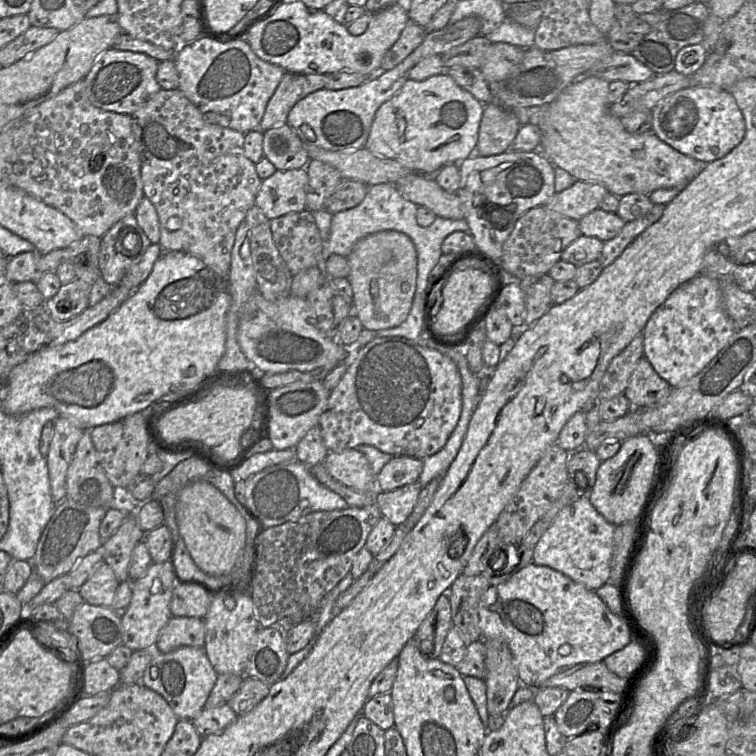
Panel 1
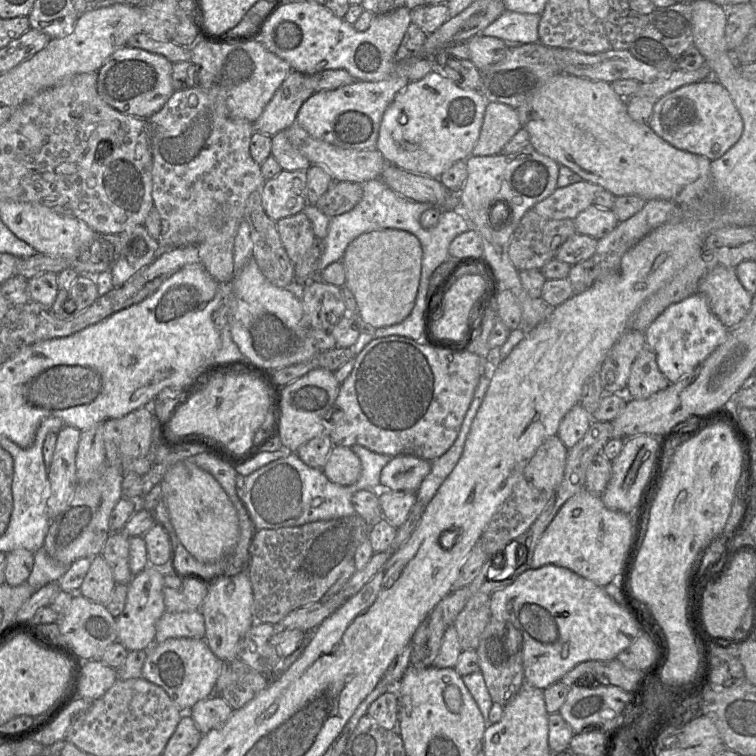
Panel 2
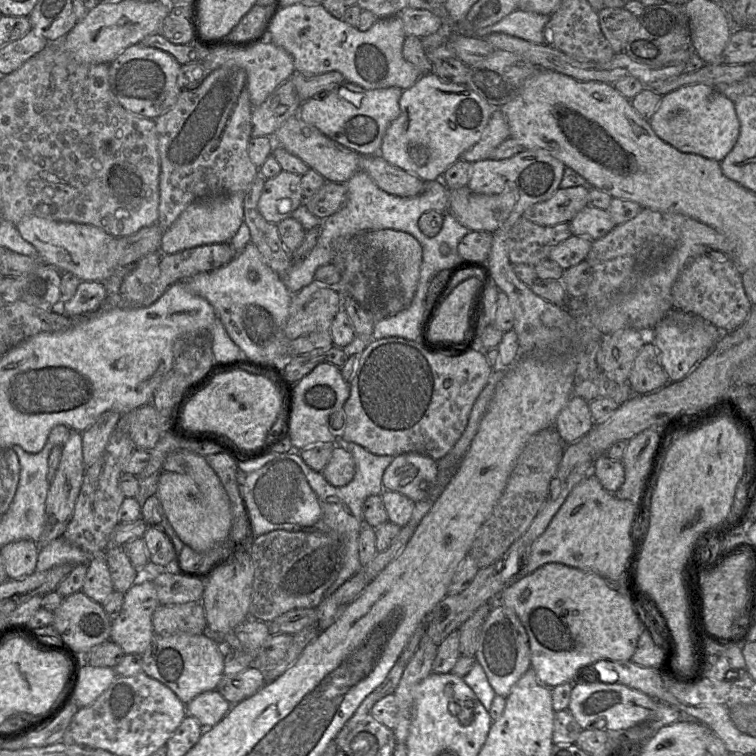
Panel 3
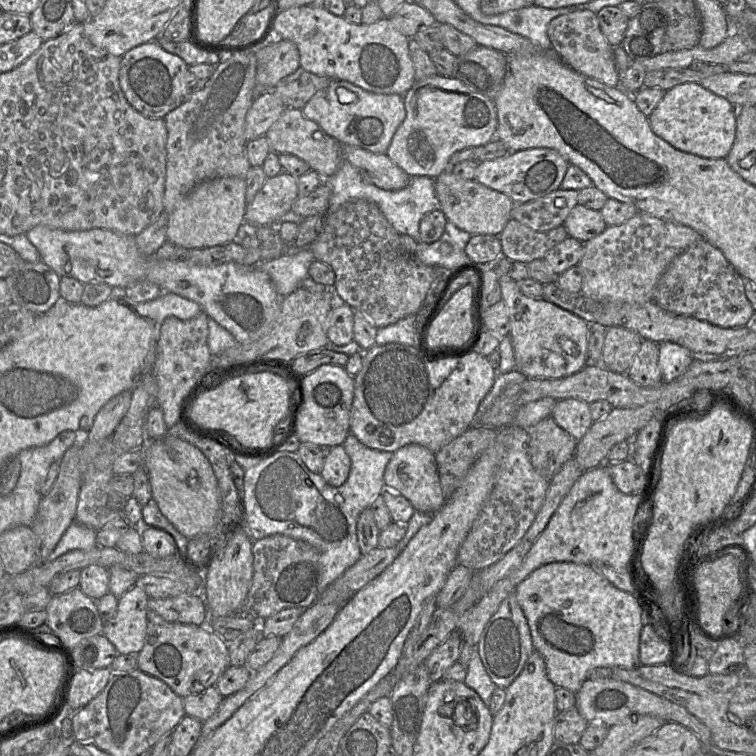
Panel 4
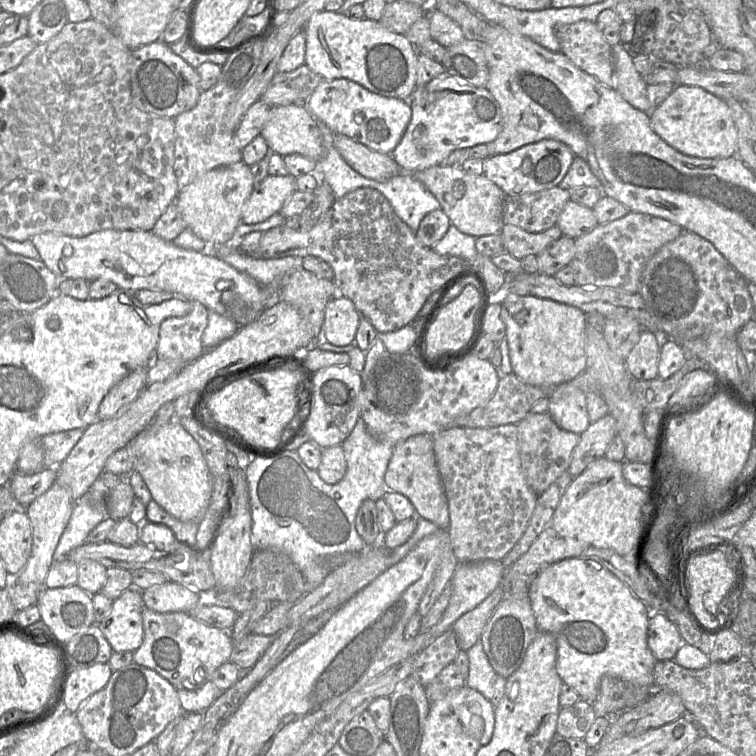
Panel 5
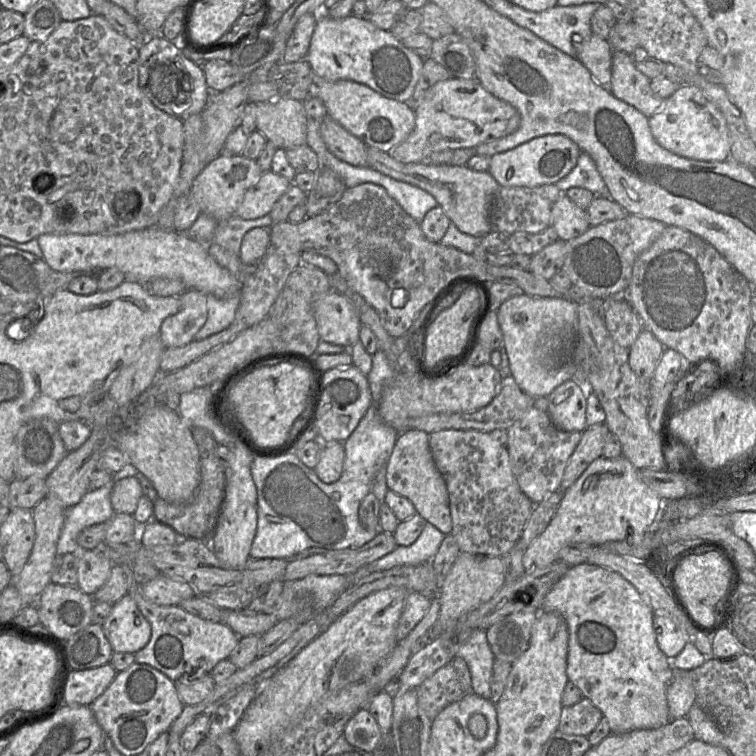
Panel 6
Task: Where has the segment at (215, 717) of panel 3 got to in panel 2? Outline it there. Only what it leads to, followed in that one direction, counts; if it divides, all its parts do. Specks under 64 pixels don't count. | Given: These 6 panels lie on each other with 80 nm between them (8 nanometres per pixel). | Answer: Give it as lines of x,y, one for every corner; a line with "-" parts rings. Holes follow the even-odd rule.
218,694
198,701
187,712
204,735
222,726
233,713
233,708

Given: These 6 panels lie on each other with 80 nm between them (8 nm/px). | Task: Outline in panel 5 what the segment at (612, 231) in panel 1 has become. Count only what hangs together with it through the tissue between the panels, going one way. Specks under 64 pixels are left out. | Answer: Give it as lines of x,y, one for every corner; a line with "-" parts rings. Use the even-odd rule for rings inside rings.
568,200
556,225
564,236
576,239
591,232
599,224
591,208

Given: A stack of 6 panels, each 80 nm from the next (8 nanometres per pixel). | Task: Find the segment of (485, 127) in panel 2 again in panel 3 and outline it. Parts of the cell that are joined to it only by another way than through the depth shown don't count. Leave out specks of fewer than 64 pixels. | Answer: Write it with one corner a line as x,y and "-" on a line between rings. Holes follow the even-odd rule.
494,108
479,141
466,150
460,158
470,163
488,159
493,149
508,137
510,131
507,119
500,108

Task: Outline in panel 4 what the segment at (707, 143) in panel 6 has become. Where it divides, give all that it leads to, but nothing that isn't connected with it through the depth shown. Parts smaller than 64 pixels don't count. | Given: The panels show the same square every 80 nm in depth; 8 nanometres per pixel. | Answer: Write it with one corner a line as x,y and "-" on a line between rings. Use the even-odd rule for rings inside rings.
689,82
665,92
649,116
649,123
652,131
675,149
704,158
724,159
736,138
737,108
699,83

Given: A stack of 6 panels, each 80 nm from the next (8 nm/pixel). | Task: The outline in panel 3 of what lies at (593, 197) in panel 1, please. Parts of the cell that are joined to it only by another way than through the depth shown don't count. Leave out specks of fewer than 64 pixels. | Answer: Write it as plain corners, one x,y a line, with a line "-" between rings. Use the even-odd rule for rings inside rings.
592,187
559,188
549,199
528,207
523,217
541,226
569,223
580,210
588,205
590,188

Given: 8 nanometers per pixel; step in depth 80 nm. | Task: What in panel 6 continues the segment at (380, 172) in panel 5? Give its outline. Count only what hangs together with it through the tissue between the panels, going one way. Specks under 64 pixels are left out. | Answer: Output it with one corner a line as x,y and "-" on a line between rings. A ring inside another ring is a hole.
328,115
320,125
320,134
335,157
353,166
368,167
367,145

